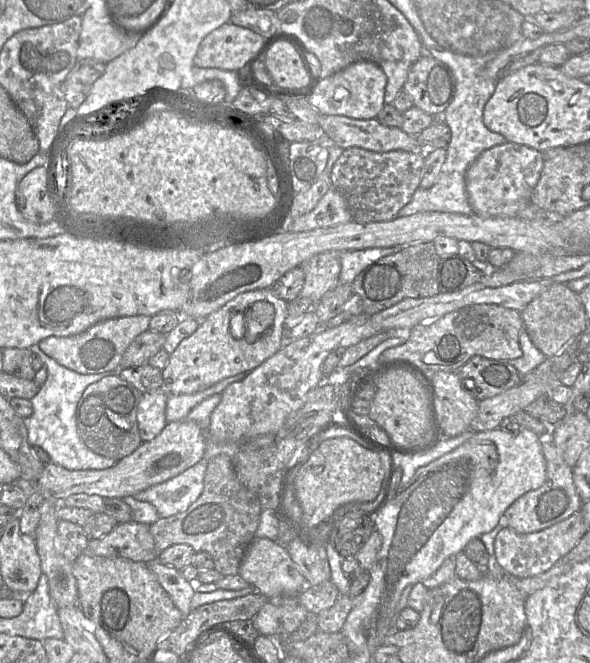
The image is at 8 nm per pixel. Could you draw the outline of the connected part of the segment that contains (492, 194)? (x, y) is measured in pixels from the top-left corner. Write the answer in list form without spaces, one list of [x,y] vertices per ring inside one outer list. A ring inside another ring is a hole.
[[[507,141],[485,150],[465,174],[467,197],[473,213],[482,217],[550,221],[551,215],[531,202],[531,195],[542,169],[543,153],[526,145]]]

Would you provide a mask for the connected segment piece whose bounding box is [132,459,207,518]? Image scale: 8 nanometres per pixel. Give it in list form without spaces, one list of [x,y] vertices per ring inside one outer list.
[[[201,459],[177,476],[135,494],[135,499],[151,503],[160,518],[181,513],[197,500],[203,491],[207,461]]]

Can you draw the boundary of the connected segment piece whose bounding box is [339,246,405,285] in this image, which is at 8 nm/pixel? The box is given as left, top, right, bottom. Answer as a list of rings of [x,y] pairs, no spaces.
[[[404,247],[369,248],[340,253],[341,272],[339,275],[339,285],[352,284],[357,275],[369,265],[382,257],[401,251]]]

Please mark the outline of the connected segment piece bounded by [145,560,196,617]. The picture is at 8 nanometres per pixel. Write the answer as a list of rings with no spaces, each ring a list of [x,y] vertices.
[[[158,560],[145,564],[149,565],[150,570],[167,592],[174,605],[184,617],[187,616],[192,610],[191,600],[196,593],[195,583],[184,579],[178,569],[164,565]]]

